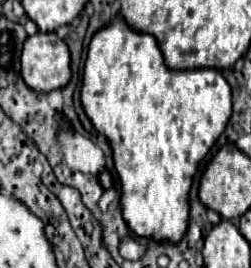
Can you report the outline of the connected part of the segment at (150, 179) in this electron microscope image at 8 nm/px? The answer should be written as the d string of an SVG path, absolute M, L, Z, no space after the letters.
M113 19L91 39L81 103L99 133L109 139L113 163L121 181L121 213L129 231L153 241L179 243L189 227L189 189L199 163L207 157L231 117L231 87L217 69L173 71L163 63L155 37L133 31L125 21Z

